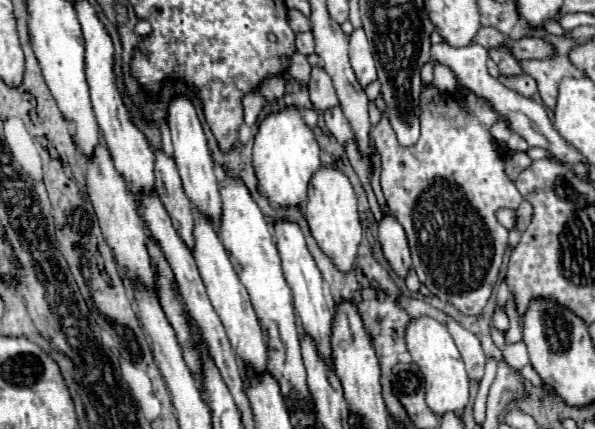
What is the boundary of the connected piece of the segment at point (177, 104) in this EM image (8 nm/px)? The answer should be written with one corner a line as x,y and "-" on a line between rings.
186,95
172,97
172,101
168,103
168,127
170,127
172,143
174,143
174,161
176,161
180,177
182,177
186,197
196,205
198,213
204,213
218,225
220,223
218,181
214,175
214,163
210,159
210,151
206,145
206,135
202,131
202,123
196,115
196,109
194,109
190,97
186,97

